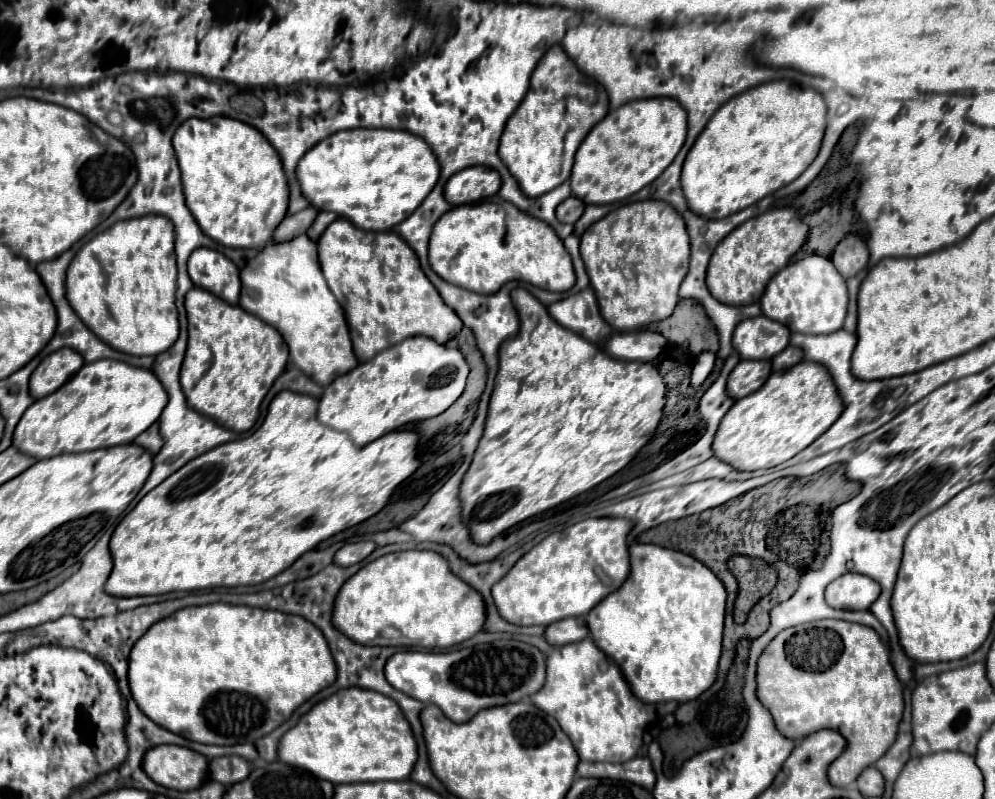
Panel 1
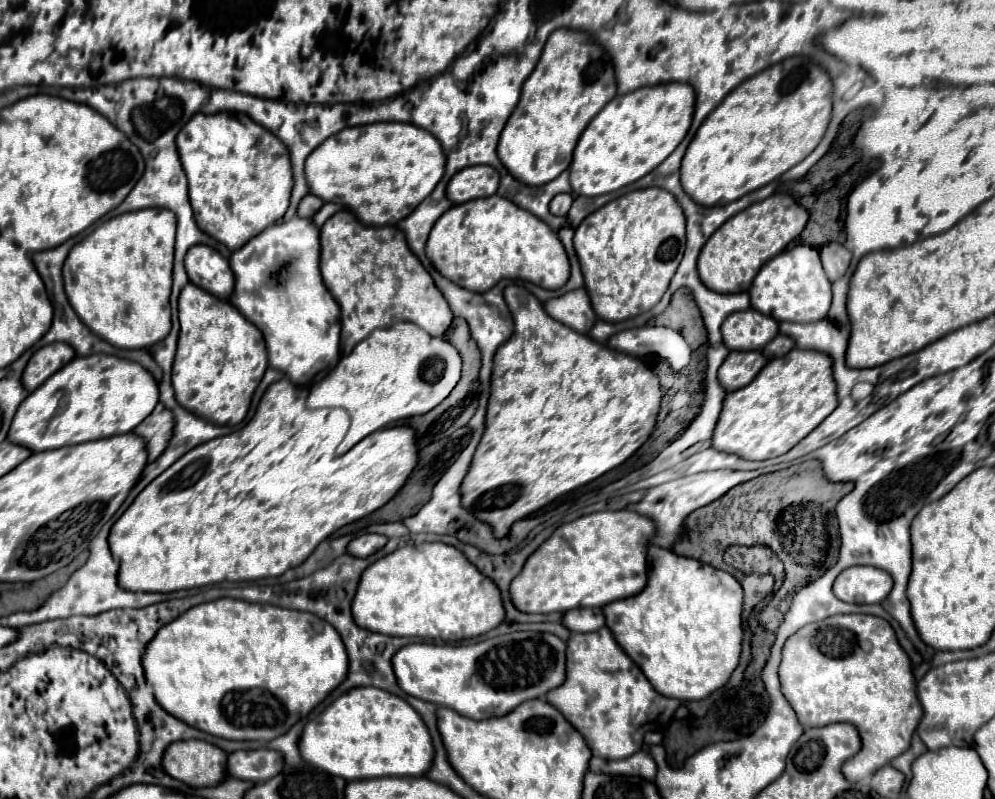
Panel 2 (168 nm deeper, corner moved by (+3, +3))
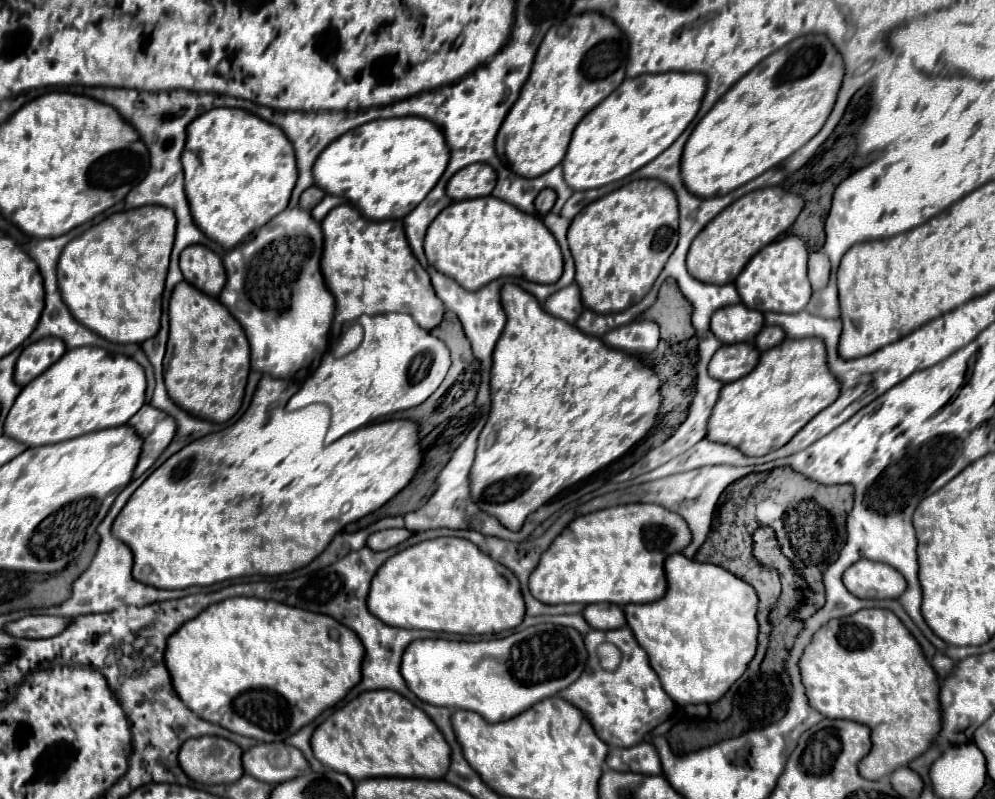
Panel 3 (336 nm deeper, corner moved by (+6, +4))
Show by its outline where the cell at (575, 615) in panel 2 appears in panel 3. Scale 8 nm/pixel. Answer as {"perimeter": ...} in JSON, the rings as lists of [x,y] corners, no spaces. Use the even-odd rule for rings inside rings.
{"perimeter":[[[597,603],[597,605],[587,605],[583,617],[593,629],[619,629],[625,625],[625,613],[621,605],[611,605],[611,603]]]}

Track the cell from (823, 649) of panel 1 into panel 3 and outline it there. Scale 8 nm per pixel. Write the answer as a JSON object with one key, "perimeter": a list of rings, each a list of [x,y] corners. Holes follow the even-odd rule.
{"perimeter":[[[861,609],[849,617],[839,617],[823,625],[811,645],[805,649],[801,661],[801,675],[807,687],[811,705],[825,717],[851,719],[871,729],[873,749],[859,763],[859,771],[865,779],[889,777],[897,767],[909,765],[915,757],[923,755],[937,739],[941,731],[941,703],[939,703],[939,679],[931,663],[925,659],[921,645],[901,623],[901,619],[889,609]]]}

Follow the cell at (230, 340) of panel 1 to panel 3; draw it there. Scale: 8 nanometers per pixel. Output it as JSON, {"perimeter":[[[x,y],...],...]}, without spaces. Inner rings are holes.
{"perimeter":[[[181,281],[175,285],[169,301],[169,343],[163,367],[167,393],[177,405],[181,405],[181,409],[213,423],[225,423],[241,407],[241,393],[249,375],[249,343],[241,325],[231,317],[225,305],[201,293],[199,289],[193,289],[193,285],[189,285],[187,281]]]}

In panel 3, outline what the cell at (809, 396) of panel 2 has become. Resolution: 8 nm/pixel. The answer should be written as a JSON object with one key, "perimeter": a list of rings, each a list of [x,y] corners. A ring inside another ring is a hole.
{"perimeter":[[[819,337],[785,339],[773,349],[763,351],[757,367],[749,375],[741,377],[739,381],[723,385],[719,401],[715,403],[709,419],[707,437],[711,441],[731,445],[749,457],[761,457],[789,443],[803,425],[807,425],[819,411],[823,411],[837,397],[839,397],[839,381],[833,377],[833,373],[827,367],[825,343]]]}

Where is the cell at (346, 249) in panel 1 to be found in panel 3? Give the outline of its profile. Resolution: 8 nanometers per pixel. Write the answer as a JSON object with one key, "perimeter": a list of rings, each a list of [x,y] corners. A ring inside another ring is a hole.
{"perimeter":[[[351,203],[337,205],[321,221],[325,235],[321,271],[329,291],[335,295],[335,323],[331,335],[339,335],[345,321],[355,321],[363,313],[407,313],[417,325],[431,331],[443,319],[443,303],[435,295],[427,271],[413,257],[407,245],[401,219],[369,221]]]}

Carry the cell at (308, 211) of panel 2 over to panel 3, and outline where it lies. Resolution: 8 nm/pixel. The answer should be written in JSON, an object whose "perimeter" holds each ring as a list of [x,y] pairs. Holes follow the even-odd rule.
{"perimeter":[[[313,185],[313,187],[309,187],[309,189],[305,189],[303,191],[303,195],[301,195],[301,201],[299,201],[299,207],[301,209],[307,209],[307,211],[311,211],[321,199],[325,197],[325,191],[321,189],[321,187],[317,187],[317,185]]]}

